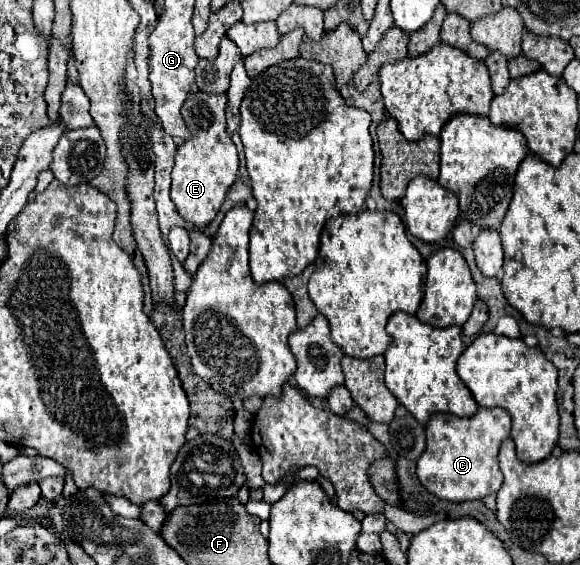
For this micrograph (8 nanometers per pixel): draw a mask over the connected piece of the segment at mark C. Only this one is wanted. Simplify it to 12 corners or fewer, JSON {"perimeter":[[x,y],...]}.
{"perimeter":[[436,414],[418,458],[422,486],[448,502],[502,486],[510,414]]}

